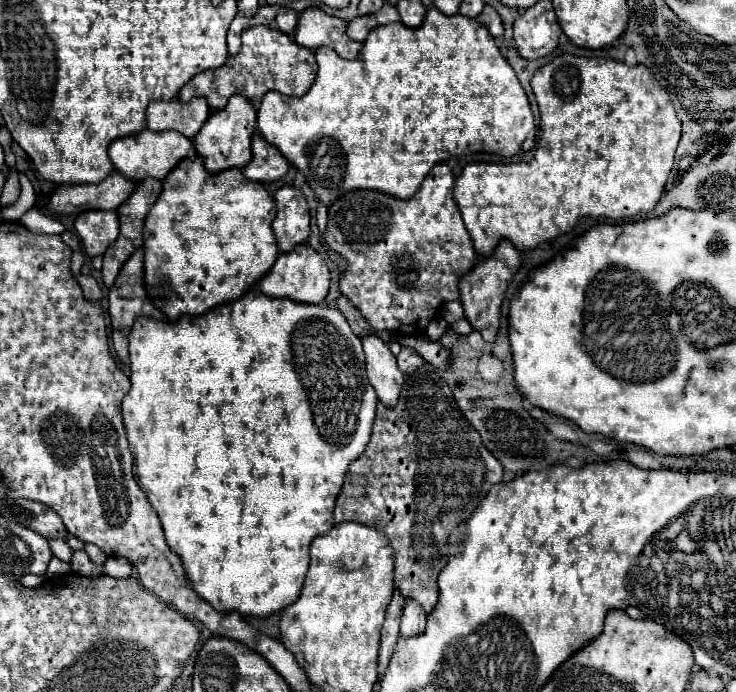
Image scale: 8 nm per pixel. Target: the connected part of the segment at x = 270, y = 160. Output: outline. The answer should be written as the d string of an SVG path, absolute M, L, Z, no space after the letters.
M257 131L251 137L251 145L253 145L253 159L243 169L243 175L249 181L271 183L287 173L289 163L285 161L285 157L281 157L281 153L273 145L269 145Z

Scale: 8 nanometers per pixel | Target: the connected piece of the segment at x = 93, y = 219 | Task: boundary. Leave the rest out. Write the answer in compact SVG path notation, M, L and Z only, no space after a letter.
M85 211L77 217L75 229L89 257L103 255L119 235L119 219L115 211Z

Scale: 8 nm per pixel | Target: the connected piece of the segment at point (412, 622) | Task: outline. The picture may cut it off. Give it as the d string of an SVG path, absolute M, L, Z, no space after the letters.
M405 599L403 617L401 617L401 635L403 637L419 635L425 629L425 621L427 621L427 615L421 609L421 605L413 599Z

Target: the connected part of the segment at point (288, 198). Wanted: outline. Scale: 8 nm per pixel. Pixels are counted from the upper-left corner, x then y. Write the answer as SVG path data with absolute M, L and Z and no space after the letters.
M289 185L281 187L273 199L277 205L277 217L271 223L273 235L279 249L289 253L309 237L309 207L305 195Z

